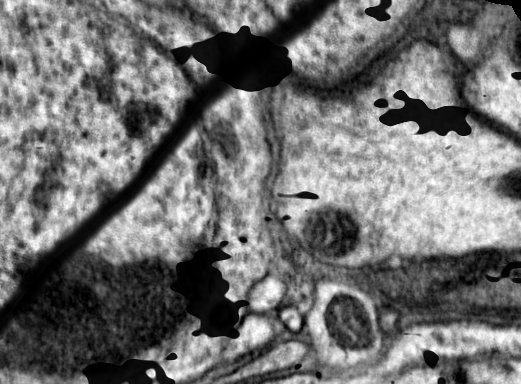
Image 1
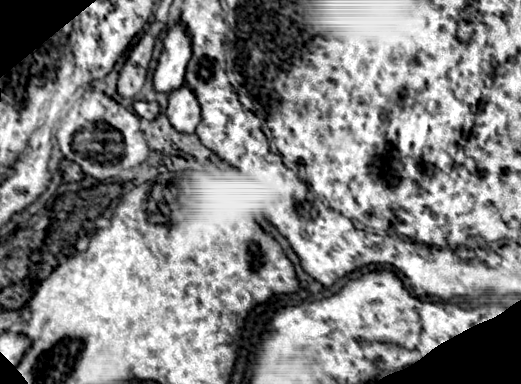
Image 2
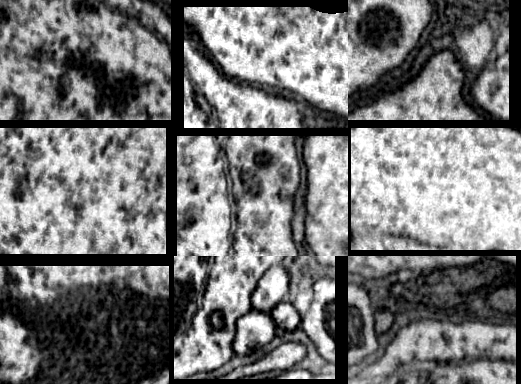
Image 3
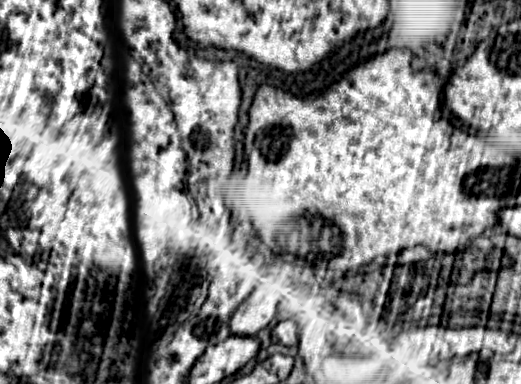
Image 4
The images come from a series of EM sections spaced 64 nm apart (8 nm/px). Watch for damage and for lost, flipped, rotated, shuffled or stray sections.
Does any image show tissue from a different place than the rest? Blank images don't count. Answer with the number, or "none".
none

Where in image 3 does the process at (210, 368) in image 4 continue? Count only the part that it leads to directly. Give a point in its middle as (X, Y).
(255, 330)

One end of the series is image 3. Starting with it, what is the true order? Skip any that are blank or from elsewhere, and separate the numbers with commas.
3, 1, 2, 4

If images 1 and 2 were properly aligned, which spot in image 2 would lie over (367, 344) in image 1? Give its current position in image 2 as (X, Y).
(73, 139)

